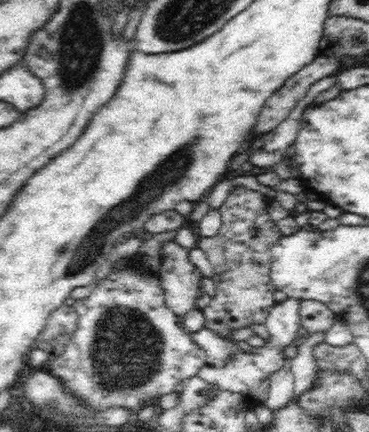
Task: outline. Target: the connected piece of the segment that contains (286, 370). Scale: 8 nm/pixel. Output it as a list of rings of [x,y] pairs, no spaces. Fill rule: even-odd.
[[[290,359],[284,361],[278,372],[274,372],[268,377],[270,381],[268,398],[262,402],[272,413],[285,408],[286,404],[292,402],[294,398],[294,373],[290,368]]]

